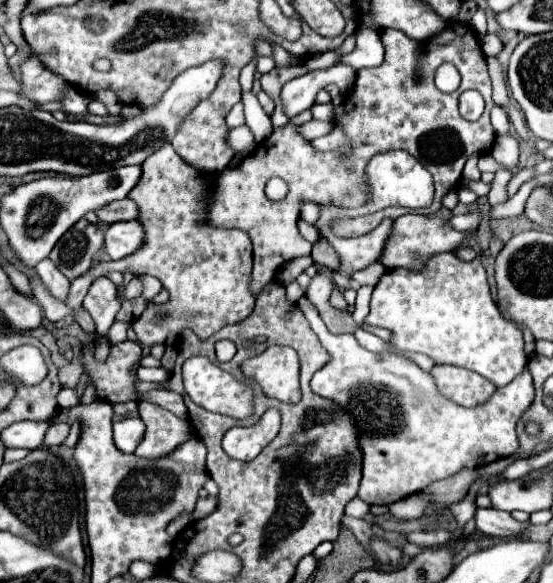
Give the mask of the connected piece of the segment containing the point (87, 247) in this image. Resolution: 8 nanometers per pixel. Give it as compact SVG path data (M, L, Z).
M83 218L75 224L75 228L61 236L59 244L55 244L49 258L55 262L63 276L75 280L91 268L93 256L103 246L103 236L103 224L91 224Z

